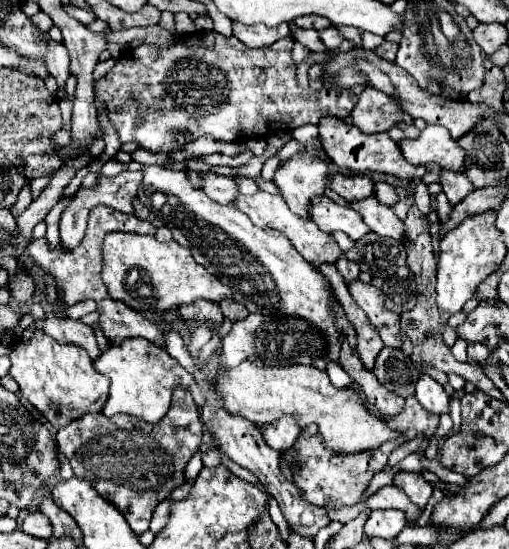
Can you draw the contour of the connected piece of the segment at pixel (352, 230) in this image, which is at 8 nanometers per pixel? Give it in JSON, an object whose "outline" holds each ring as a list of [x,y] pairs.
{"outline":[[[314,196],[314,200],[310,200],[308,212],[310,212],[310,220],[314,220],[318,228],[328,234],[340,230],[348,234],[352,240],[360,240],[364,234],[370,232],[370,228],[364,224],[362,216],[356,210],[348,206],[340,206],[328,196]]]}

